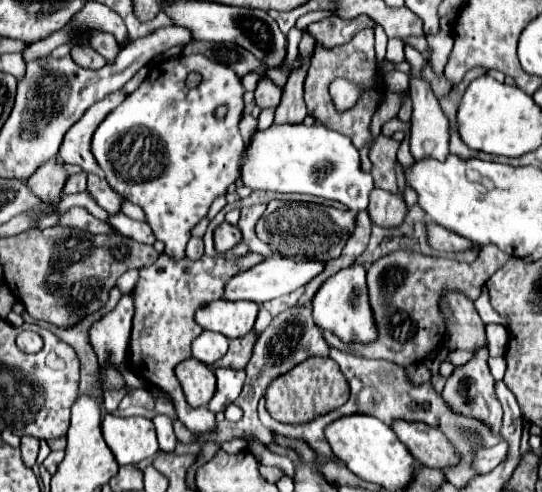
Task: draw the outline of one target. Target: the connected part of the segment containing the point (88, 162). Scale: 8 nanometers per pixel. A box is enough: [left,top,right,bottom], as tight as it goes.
[58,91,126,177]

